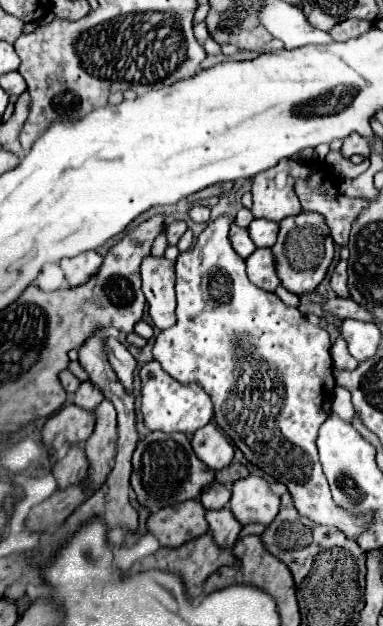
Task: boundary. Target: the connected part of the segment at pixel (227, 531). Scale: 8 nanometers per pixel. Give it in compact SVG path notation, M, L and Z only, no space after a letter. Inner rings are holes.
M228 507L218 509L218 511L208 511L206 521L210 525L210 533L212 533L216 545L220 545L222 549L228 549L234 545L242 525L236 521L236 517L232 515L232 511Z

